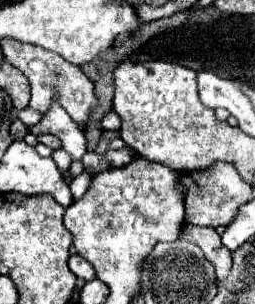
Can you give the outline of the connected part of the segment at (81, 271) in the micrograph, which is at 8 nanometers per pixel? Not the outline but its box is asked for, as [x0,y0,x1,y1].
[68,254,96,280]

